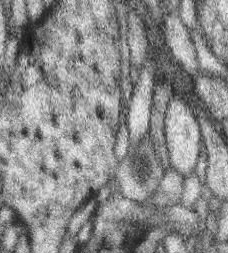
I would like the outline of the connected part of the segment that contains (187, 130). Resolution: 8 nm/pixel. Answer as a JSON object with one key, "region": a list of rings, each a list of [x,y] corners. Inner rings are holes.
{"region":[[[178,97],[167,102],[164,110],[164,140],[169,164],[182,177],[195,170],[201,149],[201,134],[197,120],[187,104]]]}

